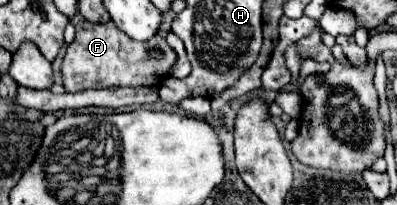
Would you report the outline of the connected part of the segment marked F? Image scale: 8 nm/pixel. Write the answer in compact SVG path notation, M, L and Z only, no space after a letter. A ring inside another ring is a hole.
M82 21L76 27L76 37L66 49L62 61L62 81L66 91L84 91L84 89L104 89L104 87L156 87L174 67L178 55L158 33L150 41L134 41L124 31L120 31L112 21L108 23L90 23ZM158 47L164 51L162 59L150 59L148 49Z

